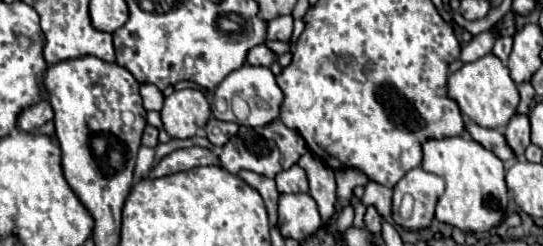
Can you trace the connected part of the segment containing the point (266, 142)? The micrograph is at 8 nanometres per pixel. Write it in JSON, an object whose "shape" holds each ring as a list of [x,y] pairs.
{"shape":[[[278,120],[278,122],[274,122],[274,126],[260,126],[260,128],[240,126],[238,134],[232,136],[222,146],[220,162],[222,162],[222,168],[226,168],[230,174],[238,174],[240,170],[250,170],[250,172],[262,174],[266,178],[274,178],[278,172],[294,166],[304,152],[306,152],[304,138],[296,130],[286,128]]]}

